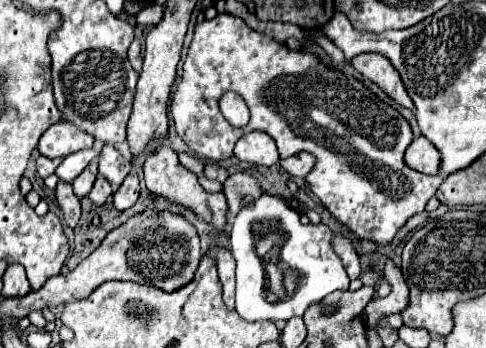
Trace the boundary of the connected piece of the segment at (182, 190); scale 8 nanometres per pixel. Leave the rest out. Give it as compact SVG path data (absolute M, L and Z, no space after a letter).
M159 145L143 163L143 173L145 173L145 185L147 189L155 195L155 197L165 197L169 199L171 203L179 203L187 209L191 209L197 219L209 223L213 227L213 231L217 235L223 235L225 233L225 225L227 225L227 201L225 201L225 195L223 193L207 193L197 177L187 171L183 165L179 165L179 159L177 159L177 153L169 147L169 145Z

